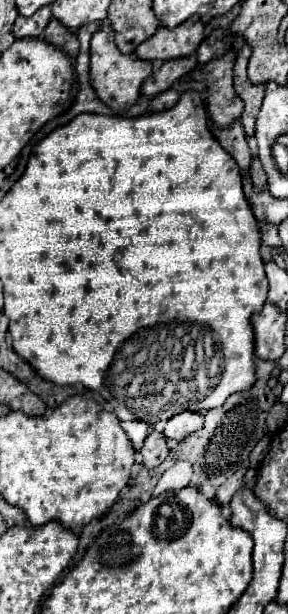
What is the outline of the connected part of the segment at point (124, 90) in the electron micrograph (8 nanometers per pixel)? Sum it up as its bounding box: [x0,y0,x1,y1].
[90,26,152,110]

